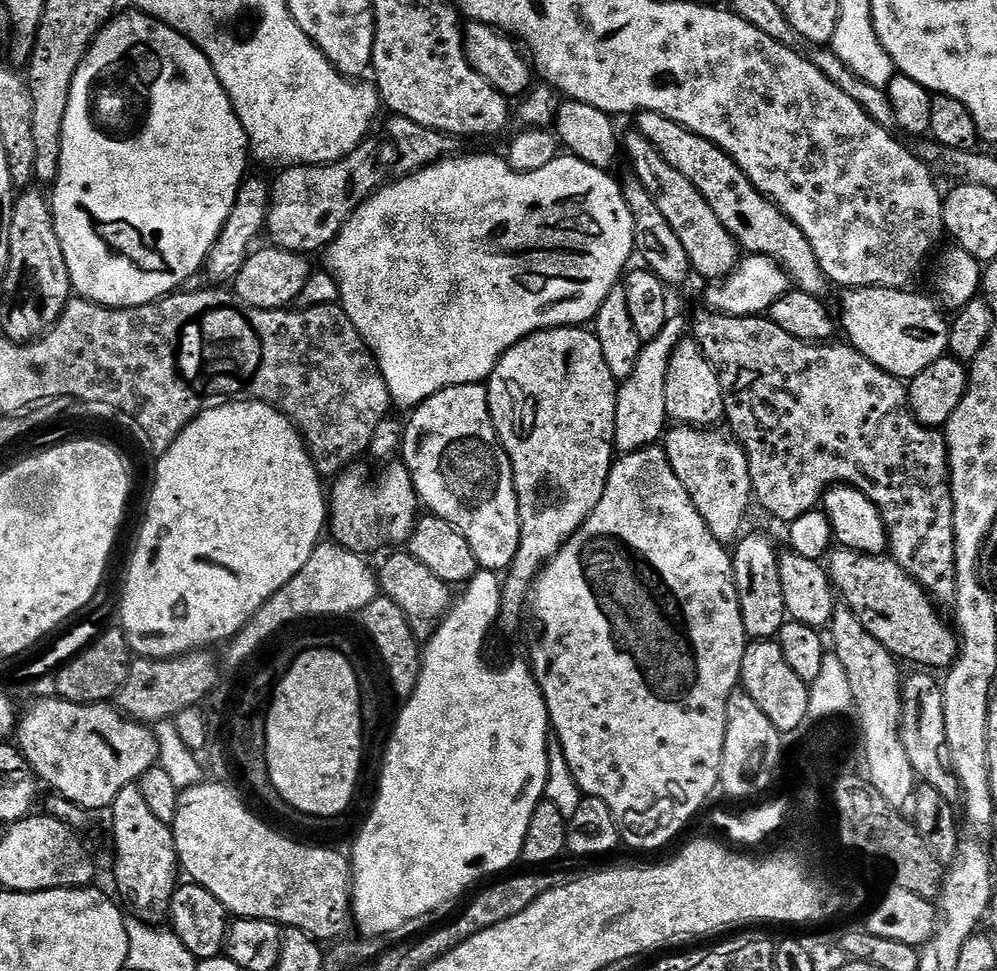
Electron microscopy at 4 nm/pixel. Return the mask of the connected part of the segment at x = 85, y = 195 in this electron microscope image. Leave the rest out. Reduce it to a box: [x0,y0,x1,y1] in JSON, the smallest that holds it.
[50,11,250,308]

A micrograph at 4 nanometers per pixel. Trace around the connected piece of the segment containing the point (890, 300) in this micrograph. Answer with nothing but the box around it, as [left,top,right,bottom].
[838,288,949,382]

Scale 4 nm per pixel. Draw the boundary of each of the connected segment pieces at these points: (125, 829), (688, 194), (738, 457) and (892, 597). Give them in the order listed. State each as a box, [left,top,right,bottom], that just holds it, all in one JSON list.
[[110,787,178,922],[622,130,742,282],[662,426,754,546],[826,547,960,670]]

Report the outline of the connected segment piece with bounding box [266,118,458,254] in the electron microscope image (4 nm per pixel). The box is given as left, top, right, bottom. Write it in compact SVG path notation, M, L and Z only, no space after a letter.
M388 118L384 129L378 132L365 138L344 160L319 166L286 168L277 175L280 177L277 178L276 184L274 180L271 185L272 202L266 225L266 236L272 239L269 241L275 247L301 254L313 254L312 252L318 251L319 248L320 251L327 249L334 237L342 230L342 226L346 226L346 222L356 213L358 206L362 206L364 201L369 200L379 188L385 188L387 184L392 184L396 180L415 176L420 169L435 164L441 157L451 157L457 151L457 137L423 128L403 118Z

